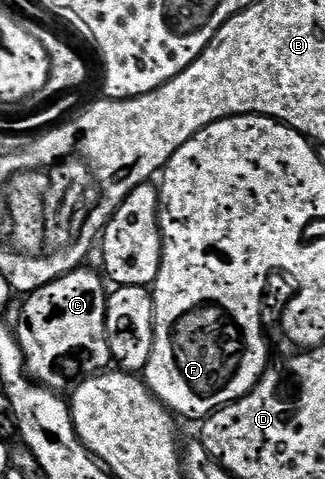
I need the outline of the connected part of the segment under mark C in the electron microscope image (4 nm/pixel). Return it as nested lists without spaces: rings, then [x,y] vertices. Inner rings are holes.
[[[87,268],[73,269],[26,294],[27,302],[19,313],[17,336],[27,373],[36,384],[47,389],[70,390],[73,383],[112,364],[105,331],[109,289],[103,286],[104,278],[98,272]]]

